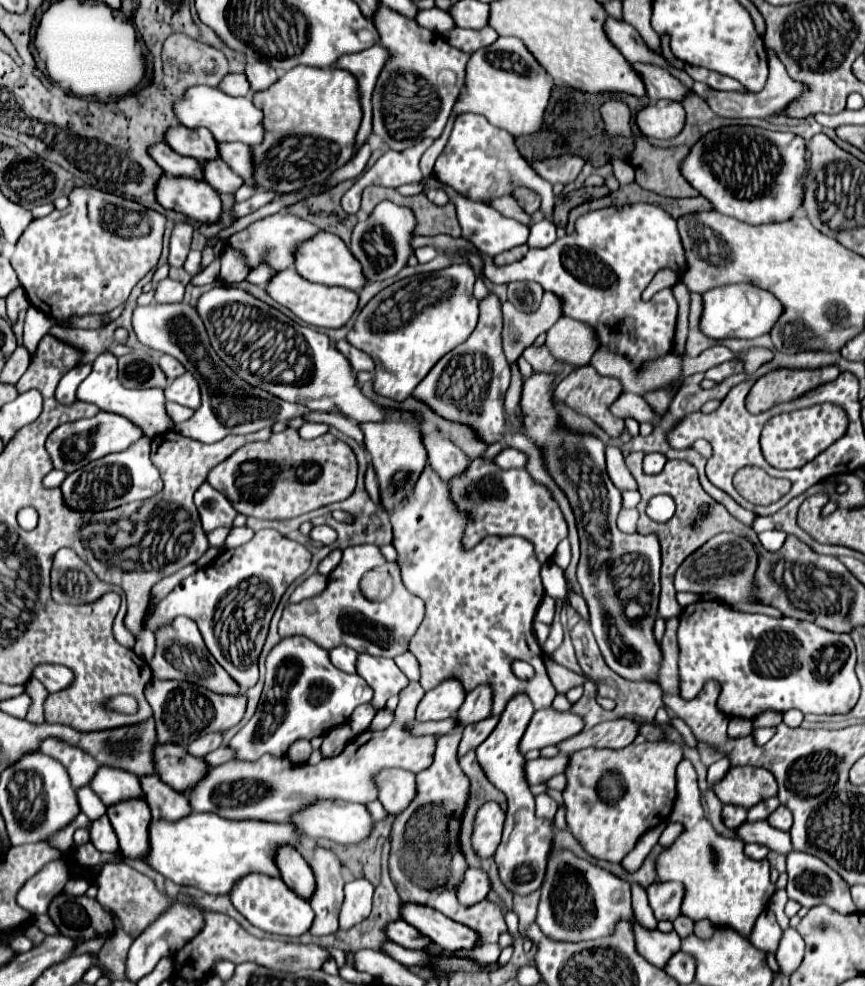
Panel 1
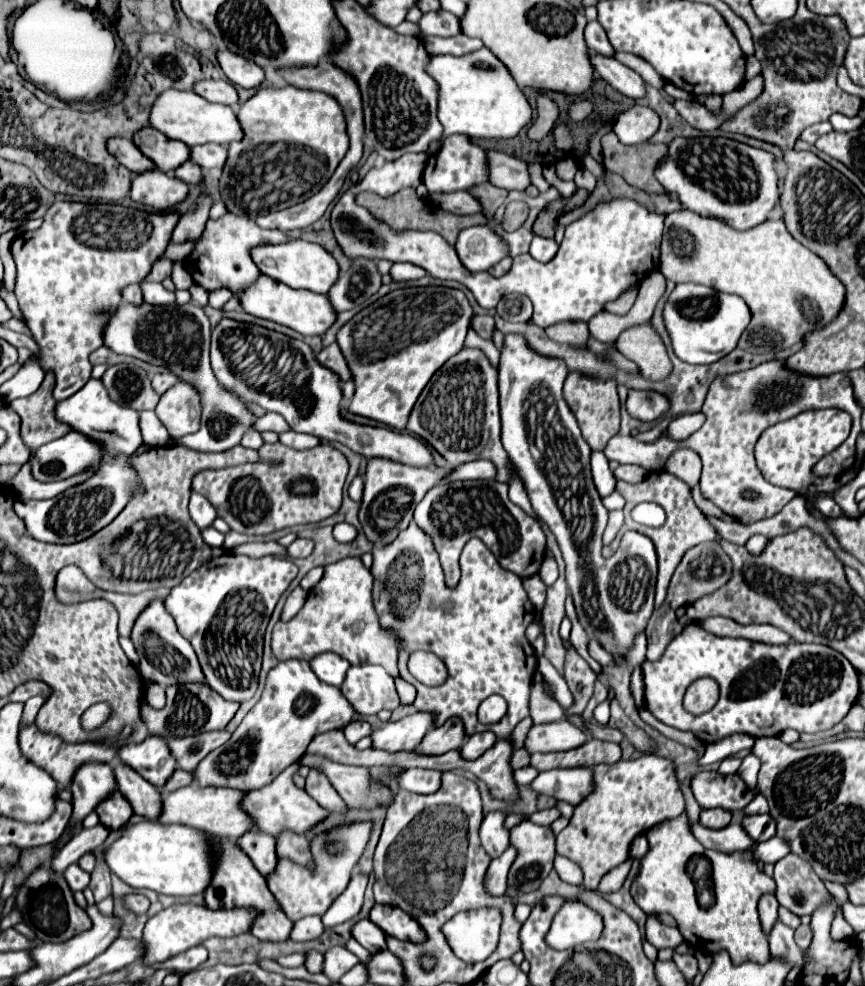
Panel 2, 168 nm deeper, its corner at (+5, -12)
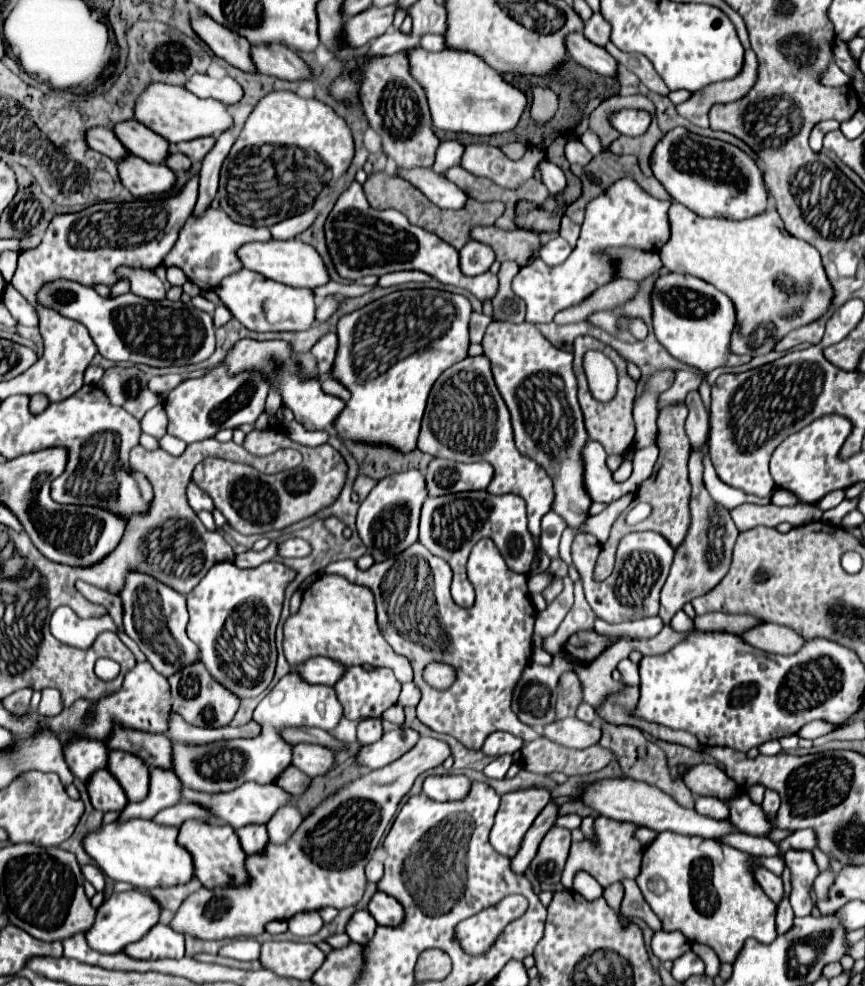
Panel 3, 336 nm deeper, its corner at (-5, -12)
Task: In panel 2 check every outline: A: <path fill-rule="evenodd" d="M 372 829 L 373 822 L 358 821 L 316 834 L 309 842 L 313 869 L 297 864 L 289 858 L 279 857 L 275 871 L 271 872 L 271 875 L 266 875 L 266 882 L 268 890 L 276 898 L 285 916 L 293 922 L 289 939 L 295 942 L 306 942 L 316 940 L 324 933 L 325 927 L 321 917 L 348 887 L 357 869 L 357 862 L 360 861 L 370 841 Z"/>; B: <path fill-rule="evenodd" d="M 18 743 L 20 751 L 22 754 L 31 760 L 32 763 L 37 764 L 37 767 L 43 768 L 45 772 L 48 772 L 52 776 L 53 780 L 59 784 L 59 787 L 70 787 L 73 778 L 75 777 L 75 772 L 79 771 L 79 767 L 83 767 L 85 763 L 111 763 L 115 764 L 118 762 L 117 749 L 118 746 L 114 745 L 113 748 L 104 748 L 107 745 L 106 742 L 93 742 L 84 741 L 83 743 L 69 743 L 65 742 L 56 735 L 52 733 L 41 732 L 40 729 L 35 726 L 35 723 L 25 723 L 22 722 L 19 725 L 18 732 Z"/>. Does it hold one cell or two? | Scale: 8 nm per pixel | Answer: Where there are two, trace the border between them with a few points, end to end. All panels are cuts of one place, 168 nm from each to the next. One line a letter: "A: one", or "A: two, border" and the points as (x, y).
A: two, border (320, 917), (317, 914), (306, 915), (293, 922)
B: one

